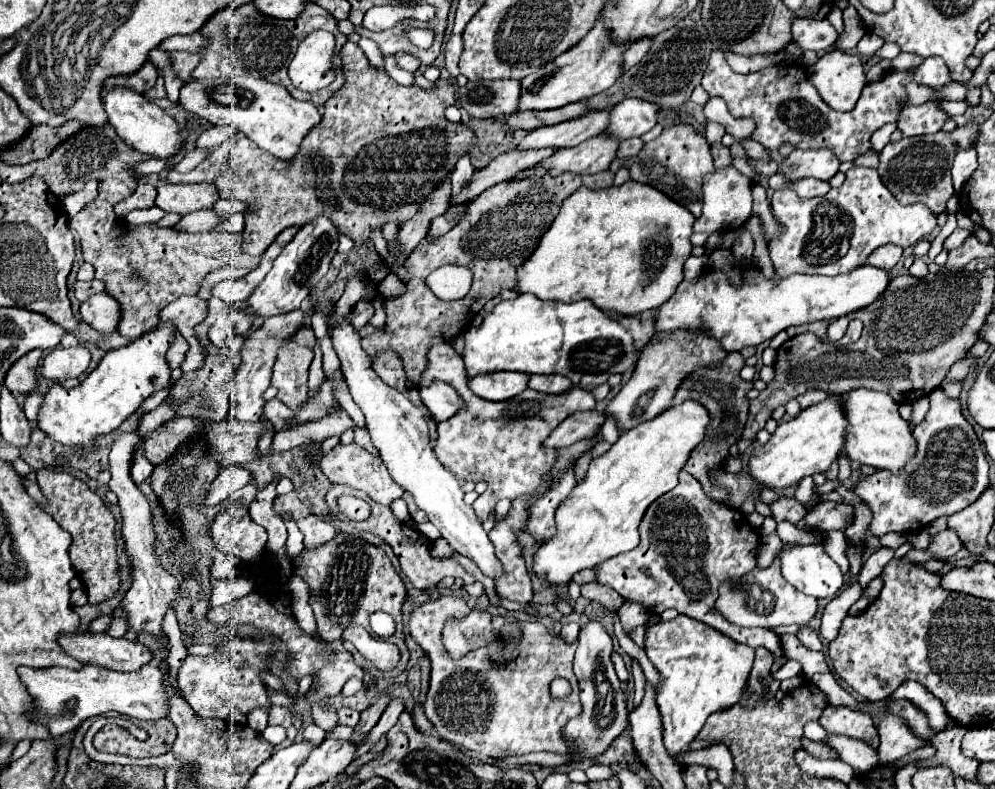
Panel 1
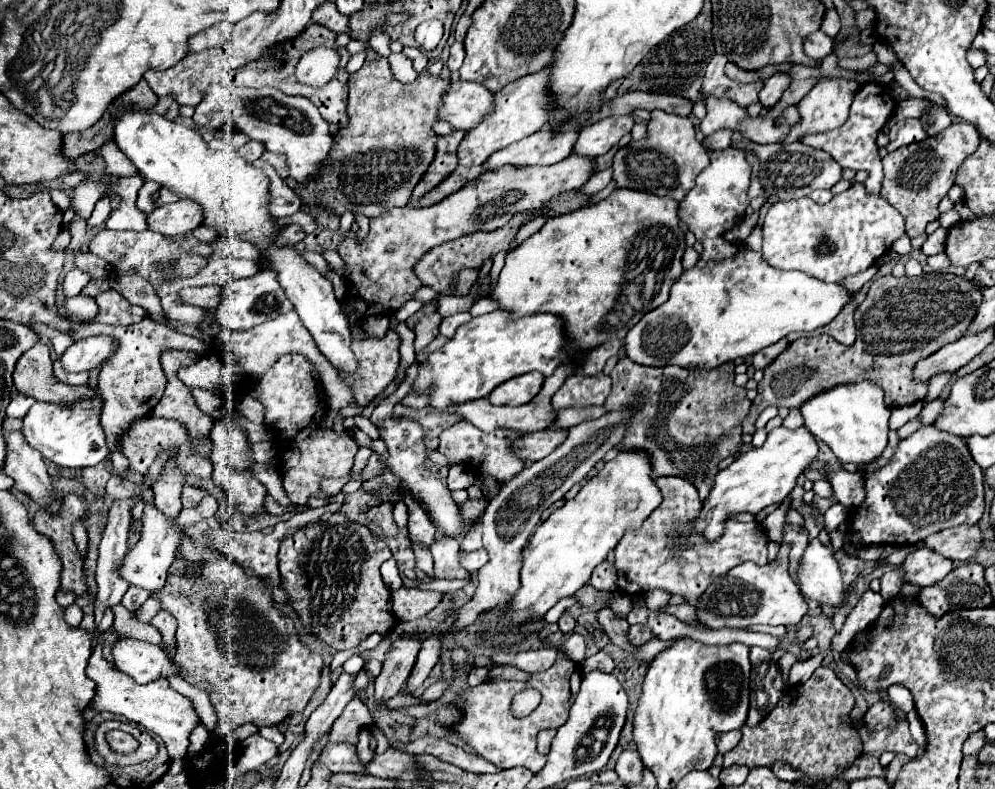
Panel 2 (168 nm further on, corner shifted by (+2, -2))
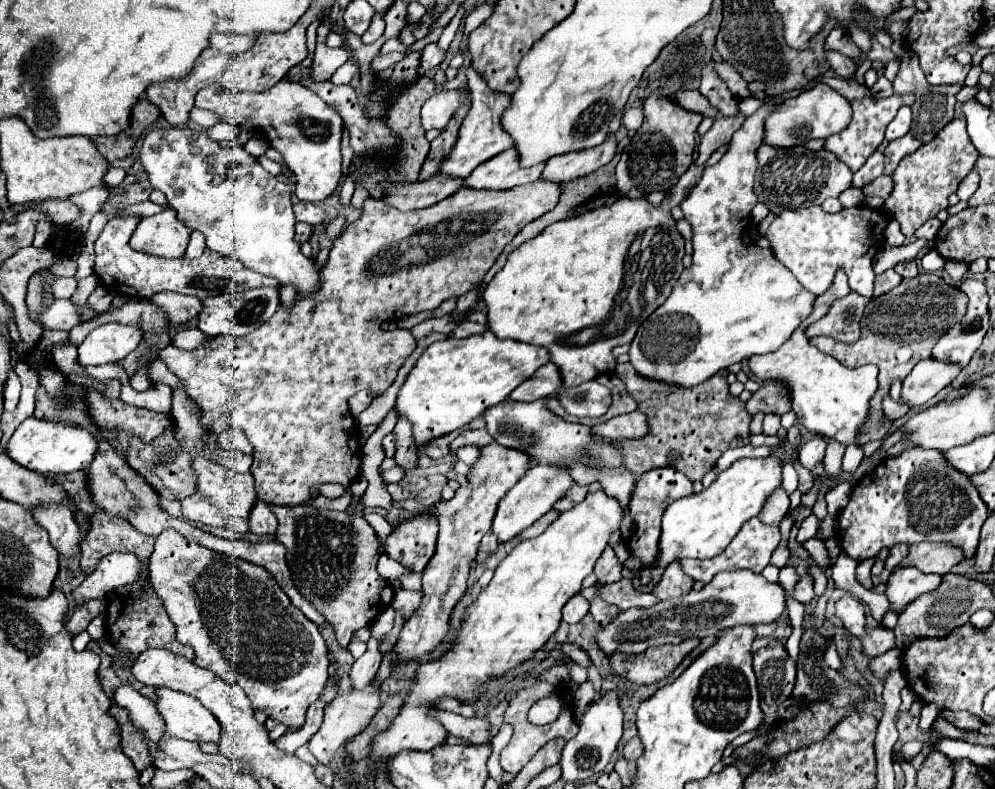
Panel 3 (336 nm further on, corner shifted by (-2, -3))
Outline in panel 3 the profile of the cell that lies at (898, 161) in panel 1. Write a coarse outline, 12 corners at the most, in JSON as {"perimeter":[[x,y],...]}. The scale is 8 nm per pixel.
{"perimeter":[[965,119],[905,155],[885,213],[905,237],[941,209],[979,157]]}

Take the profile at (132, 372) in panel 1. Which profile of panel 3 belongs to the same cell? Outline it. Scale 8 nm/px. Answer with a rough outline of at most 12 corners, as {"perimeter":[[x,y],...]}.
{"perimeter":[[25,419],[7,453],[37,473],[87,469],[99,451],[83,427]]}

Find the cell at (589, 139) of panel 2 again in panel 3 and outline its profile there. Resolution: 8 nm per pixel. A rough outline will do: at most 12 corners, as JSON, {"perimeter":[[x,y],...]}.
{"perimeter":[[615,133],[591,149],[555,155],[541,177],[567,183],[583,177],[617,151]]}

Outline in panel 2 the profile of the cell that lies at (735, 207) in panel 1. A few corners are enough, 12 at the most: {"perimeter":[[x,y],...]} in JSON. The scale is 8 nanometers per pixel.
{"perimeter":[[715,150],[679,204],[703,244],[625,336],[643,366],[713,370],[851,294],[724,238],[751,166]]}

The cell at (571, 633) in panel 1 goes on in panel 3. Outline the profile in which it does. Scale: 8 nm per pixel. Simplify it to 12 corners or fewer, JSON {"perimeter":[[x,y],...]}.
{"perimeter":[[575,595],[563,607],[565,623],[579,623],[589,601]]}

